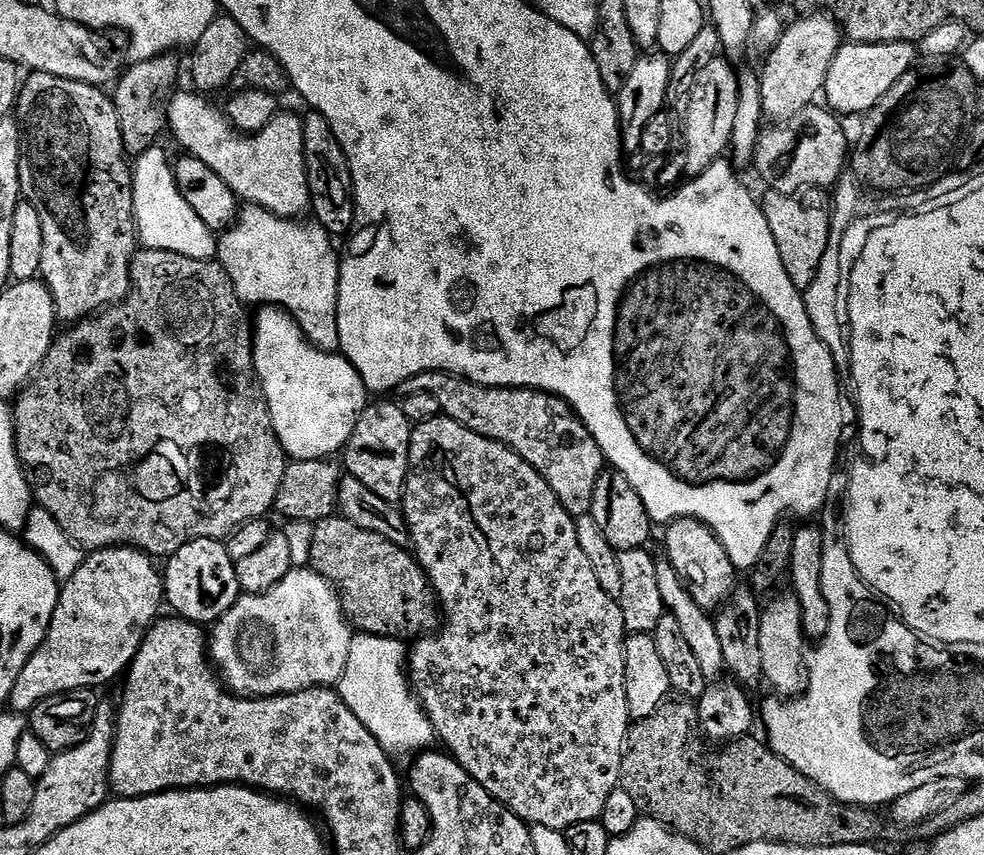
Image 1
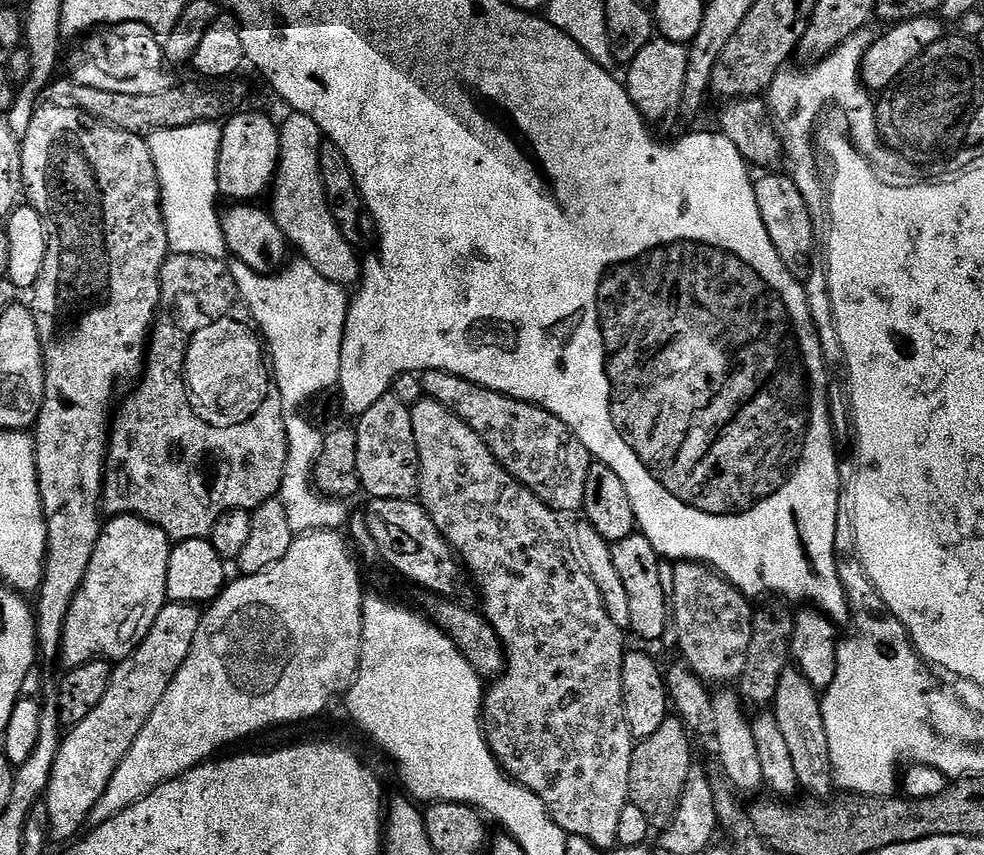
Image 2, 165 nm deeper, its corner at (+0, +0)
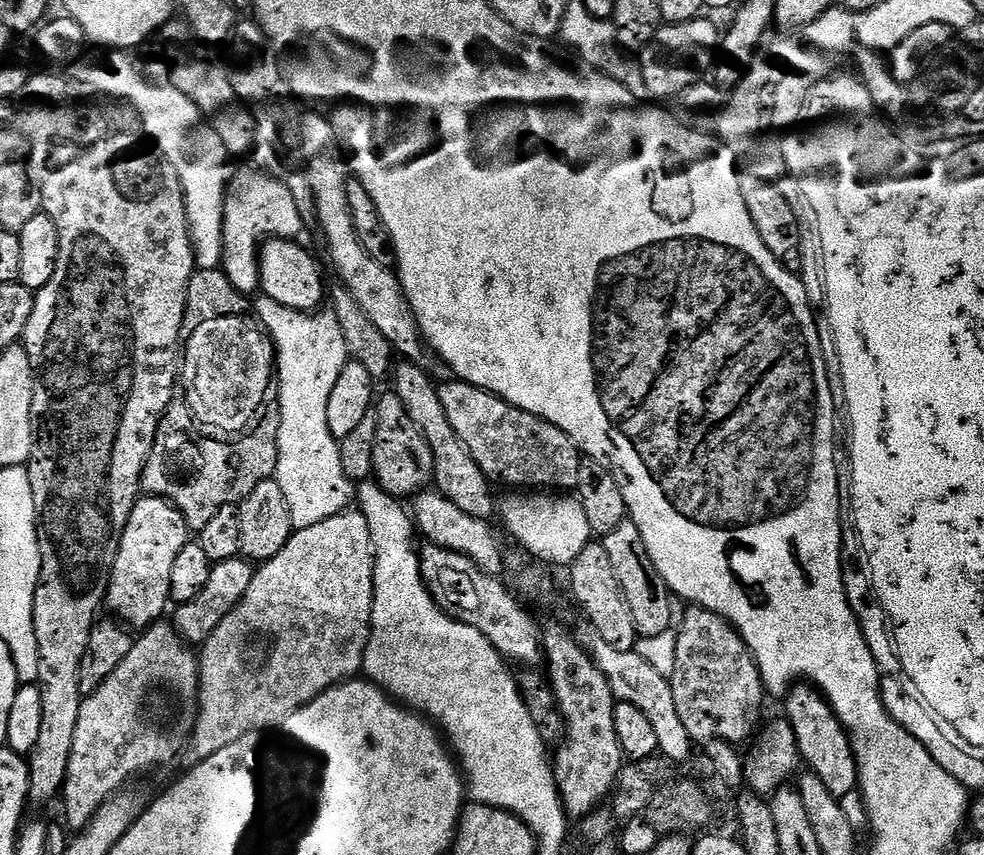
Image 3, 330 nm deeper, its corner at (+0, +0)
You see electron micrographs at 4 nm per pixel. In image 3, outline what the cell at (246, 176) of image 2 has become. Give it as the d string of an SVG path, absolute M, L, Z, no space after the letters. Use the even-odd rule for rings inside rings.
M244 168L240 173L233 175L228 181L228 190L224 194L224 258L222 261L222 271L226 278L230 278L230 286L234 286L234 290L245 294L254 294L260 292L260 248L268 240L296 240L299 237L299 232L305 231L305 225L301 215L298 214L298 209L294 204L294 197L290 194L283 179L275 180L272 176L267 176L264 172L255 172L252 168Z

